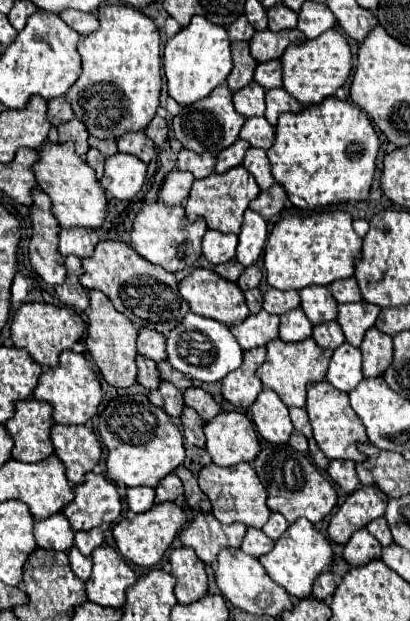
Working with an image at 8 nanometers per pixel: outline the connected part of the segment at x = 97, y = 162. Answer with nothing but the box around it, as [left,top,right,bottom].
[86,148,106,180]

